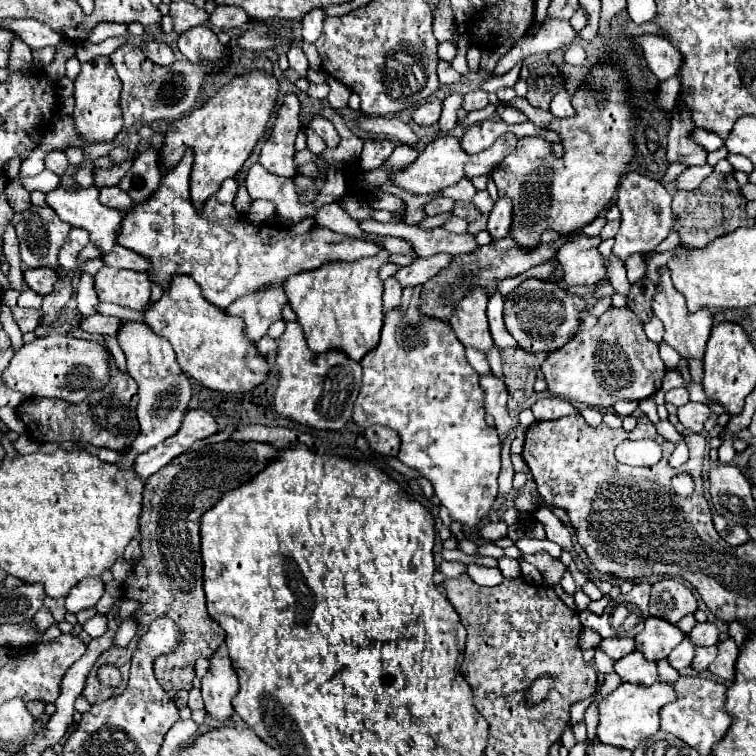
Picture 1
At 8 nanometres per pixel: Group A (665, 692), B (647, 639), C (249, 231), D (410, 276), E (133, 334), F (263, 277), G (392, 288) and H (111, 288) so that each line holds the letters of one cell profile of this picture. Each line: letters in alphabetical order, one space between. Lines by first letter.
A
B
C F
D
E
G
H

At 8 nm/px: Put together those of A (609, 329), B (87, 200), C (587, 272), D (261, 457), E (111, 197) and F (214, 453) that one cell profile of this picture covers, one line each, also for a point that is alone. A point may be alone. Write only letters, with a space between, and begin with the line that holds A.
A
B
C
D F
E

